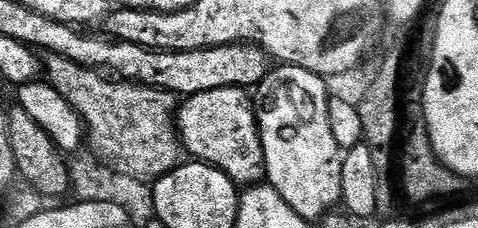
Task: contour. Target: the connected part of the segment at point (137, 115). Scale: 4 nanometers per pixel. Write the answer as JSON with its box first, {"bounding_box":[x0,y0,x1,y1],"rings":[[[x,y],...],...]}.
{"bounding_box":[42,55,186,182],"rings":[[[49,55],[42,68],[47,83],[56,88],[83,120],[87,143],[101,163],[147,182],[155,182],[180,167],[186,152],[178,131],[178,97],[174,93],[121,82],[61,56]]]}

